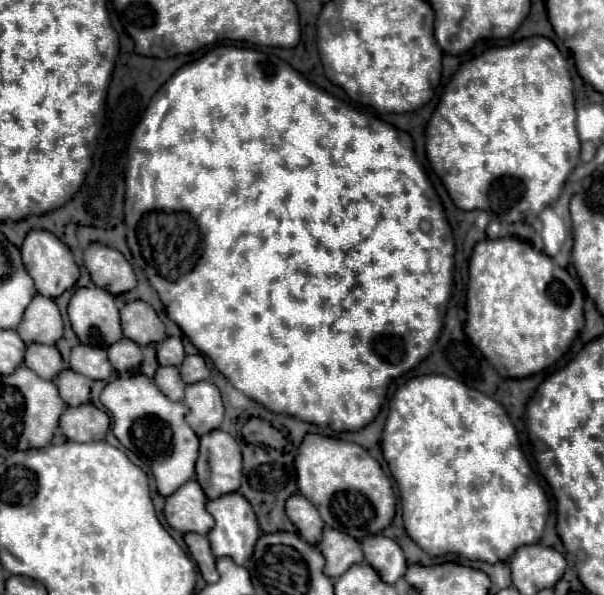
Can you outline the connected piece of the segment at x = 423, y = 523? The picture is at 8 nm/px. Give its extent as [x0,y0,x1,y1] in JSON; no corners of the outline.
[382,373,548,563]

